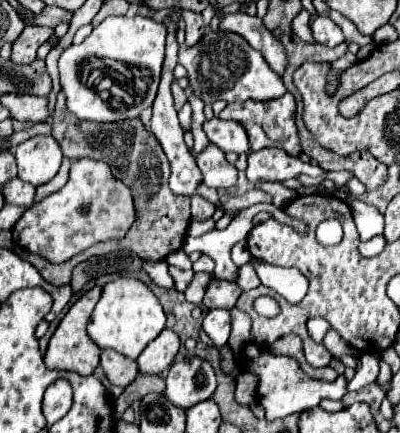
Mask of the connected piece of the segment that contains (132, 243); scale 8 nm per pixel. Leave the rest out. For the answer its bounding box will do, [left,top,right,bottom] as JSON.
[53,92,191,260]

